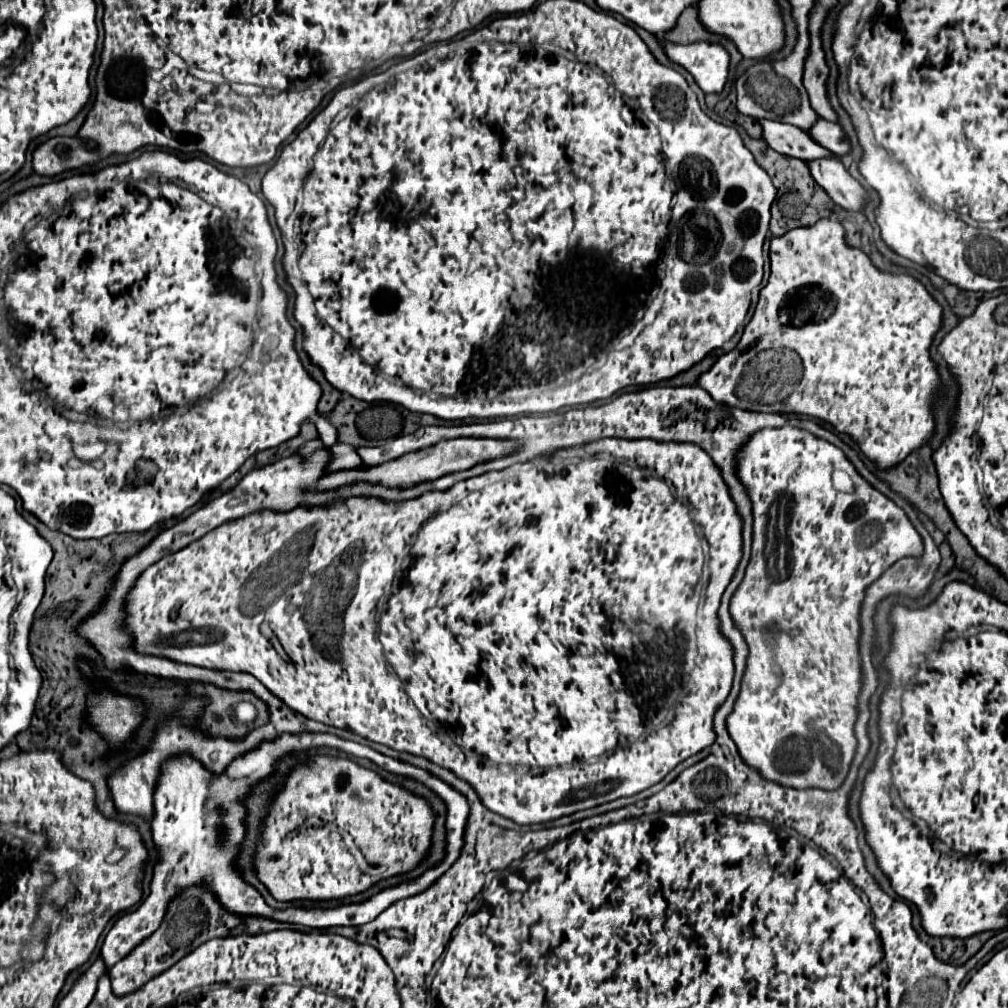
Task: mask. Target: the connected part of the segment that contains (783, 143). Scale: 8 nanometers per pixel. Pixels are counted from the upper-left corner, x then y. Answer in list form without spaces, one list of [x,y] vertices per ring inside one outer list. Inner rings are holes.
[[[759,119],[759,125],[763,127],[763,141],[781,155],[789,155],[801,161],[813,161],[831,155],[827,149],[823,149],[803,129],[797,129],[795,125],[771,119]]]

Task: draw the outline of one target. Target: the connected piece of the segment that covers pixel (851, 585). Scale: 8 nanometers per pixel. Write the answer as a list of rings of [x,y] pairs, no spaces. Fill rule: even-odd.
[[[785,425],[779,429],[761,429],[753,433],[753,437],[749,437],[749,441],[737,451],[737,479],[745,485],[745,489],[749,489],[749,499],[753,501],[753,547],[751,547],[751,561],[747,565],[745,577],[731,597],[729,613],[731,613],[733,623],[741,629],[745,643],[749,645],[749,661],[747,661],[743,679],[741,679],[739,697],[726,720],[727,731],[737,745],[741,759],[751,769],[755,769],[763,779],[779,783],[783,787],[793,787],[793,789],[815,789],[815,787],[839,789],[849,773],[851,761],[857,751],[857,739],[855,739],[853,727],[857,723],[859,695],[863,687],[863,669],[861,669],[861,655],[859,655],[859,635],[861,635],[859,611],[861,611],[865,591],[871,585],[871,581],[877,581],[885,573],[885,569],[889,569],[889,565],[893,565],[901,557],[919,557],[923,553],[923,541],[921,541],[921,535],[915,531],[913,523],[909,521],[909,517],[905,515],[905,511],[897,507],[891,499],[887,499],[881,491],[871,487],[857,473],[853,463],[845,457],[845,453],[839,447],[831,445],[825,439],[813,437],[803,429]],[[833,471],[845,471],[853,481],[853,491],[849,493],[837,491],[831,481]]]

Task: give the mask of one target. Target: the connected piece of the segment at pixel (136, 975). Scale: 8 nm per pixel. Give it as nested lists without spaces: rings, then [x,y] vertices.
[[[193,887],[181,897],[173,901],[169,907],[169,913],[165,915],[161,927],[139,947],[135,947],[129,957],[119,961],[111,971],[111,987],[115,995],[127,995],[137,989],[141,989],[149,979],[157,977],[171,965],[175,965],[179,959],[183,959],[187,953],[191,953],[197,945],[215,939],[215,937],[227,937],[227,935],[241,935],[241,933],[265,933],[265,931],[275,931],[281,929],[283,925],[271,919],[259,919],[259,917],[239,917],[235,913],[227,913],[217,899],[205,889],[205,887]]]

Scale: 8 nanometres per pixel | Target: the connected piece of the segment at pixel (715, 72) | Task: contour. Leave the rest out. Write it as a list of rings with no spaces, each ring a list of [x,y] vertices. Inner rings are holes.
[[[663,43],[663,49],[667,49],[665,55],[673,63],[685,67],[693,75],[703,93],[719,93],[723,89],[729,73],[729,55],[721,45]]]

